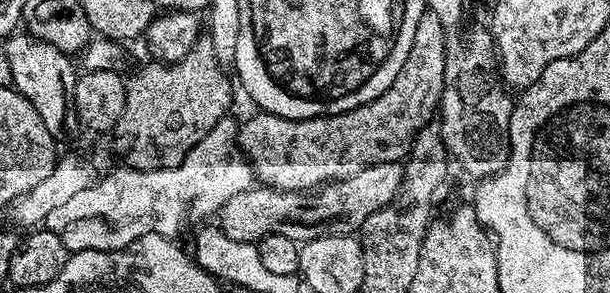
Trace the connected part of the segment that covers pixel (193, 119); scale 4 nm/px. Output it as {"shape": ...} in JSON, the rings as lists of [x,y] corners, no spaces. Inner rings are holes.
{"shape":[[[200,36],[195,45],[170,63],[150,64],[127,81],[125,111],[113,130],[115,149],[123,160],[120,162],[128,169],[177,167],[230,110],[228,70],[219,64],[210,37]]]}

